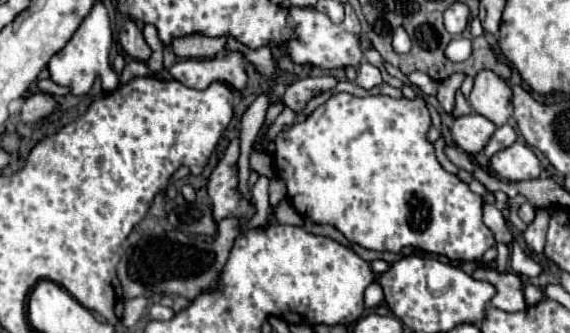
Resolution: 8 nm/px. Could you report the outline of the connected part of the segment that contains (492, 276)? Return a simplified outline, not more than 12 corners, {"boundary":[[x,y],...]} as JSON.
{"boundary":[[476,269],[496,287],[490,301],[506,313],[524,311],[524,283],[514,273]]}

